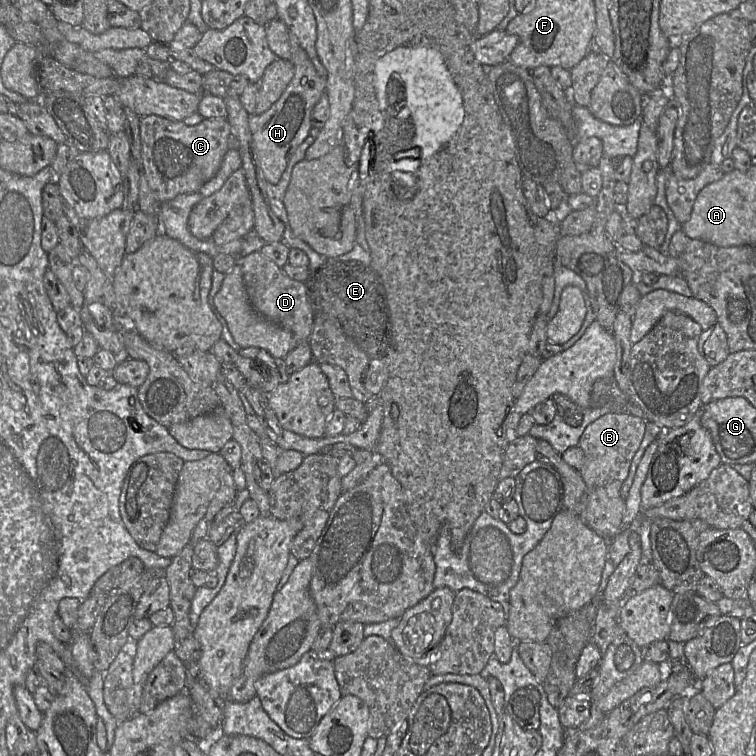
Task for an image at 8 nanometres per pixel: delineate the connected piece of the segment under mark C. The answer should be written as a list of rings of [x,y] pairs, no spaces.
[[[157,115],[140,118],[141,171],[161,204],[178,195],[199,192],[219,171],[227,151],[238,143],[224,118],[204,118],[194,126]]]

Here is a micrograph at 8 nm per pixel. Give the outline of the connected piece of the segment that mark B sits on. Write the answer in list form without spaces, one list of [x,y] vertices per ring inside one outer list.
[[[628,412],[608,413],[589,424],[578,443],[584,452],[584,462],[579,472],[587,488],[587,505],[582,520],[607,541],[611,541],[625,529],[625,500],[621,496],[621,488],[640,446],[646,422]]]

